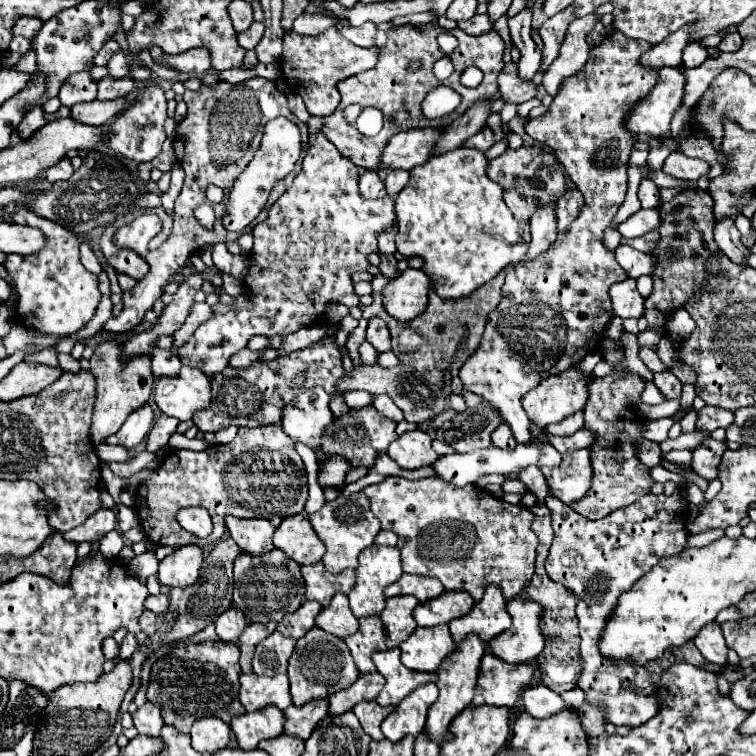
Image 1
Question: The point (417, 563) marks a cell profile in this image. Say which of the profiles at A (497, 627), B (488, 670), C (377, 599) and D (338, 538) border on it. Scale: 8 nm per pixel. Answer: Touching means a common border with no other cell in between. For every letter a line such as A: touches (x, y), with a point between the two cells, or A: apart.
A: touches (494, 585)
B: apart
C: touches (400, 558)
D: touches (371, 509)

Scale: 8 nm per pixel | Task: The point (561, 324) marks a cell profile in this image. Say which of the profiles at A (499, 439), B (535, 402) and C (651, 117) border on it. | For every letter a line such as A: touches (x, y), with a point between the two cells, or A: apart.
A: touches (511, 430)
B: touches (535, 387)
C: touches (637, 103)

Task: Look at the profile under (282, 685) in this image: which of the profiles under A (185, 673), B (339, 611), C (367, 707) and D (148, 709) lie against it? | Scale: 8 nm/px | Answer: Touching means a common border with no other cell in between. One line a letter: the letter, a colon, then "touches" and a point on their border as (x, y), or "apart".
A: touches (238, 694)
B: apart
C: apart
D: apart

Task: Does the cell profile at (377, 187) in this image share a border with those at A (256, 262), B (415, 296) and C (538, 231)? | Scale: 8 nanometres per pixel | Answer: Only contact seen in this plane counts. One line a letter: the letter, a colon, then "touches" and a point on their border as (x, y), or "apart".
A: touches (361, 194)
B: apart
C: apart

